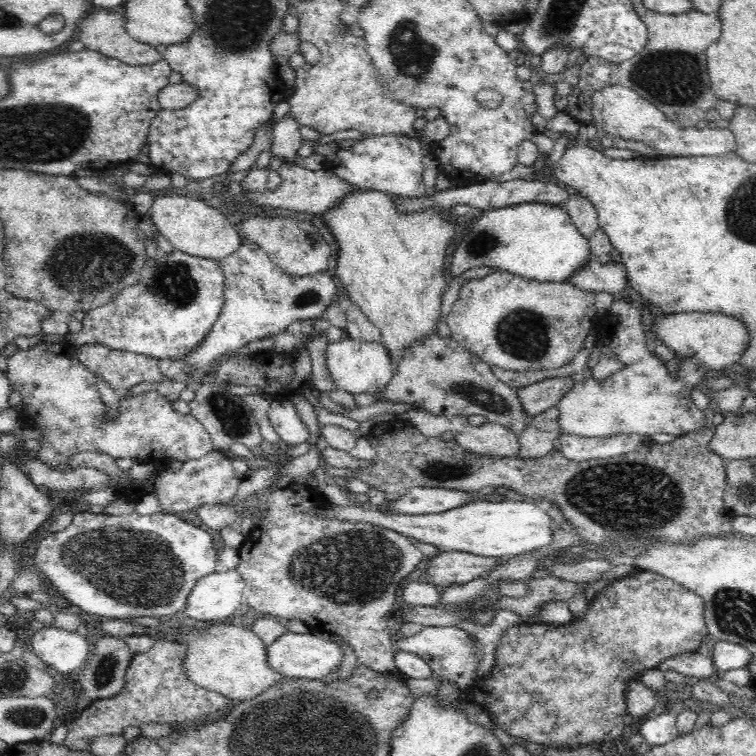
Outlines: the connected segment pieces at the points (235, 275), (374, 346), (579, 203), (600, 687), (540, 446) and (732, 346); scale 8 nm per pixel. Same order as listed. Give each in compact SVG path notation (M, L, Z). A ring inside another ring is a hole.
M253 242L240 245L238 251L218 262L224 273L222 312L218 321L210 328L206 340L193 348L190 355L177 361L159 361L160 372L167 380L195 379L198 377L198 369L212 365L216 358L231 351L243 351L246 344L254 340L274 339L290 324L298 320L320 318L332 301L339 302L341 288L333 274L320 272L302 277L289 275L277 268L267 253Z
M348 338L328 343L326 366L337 388L352 394L362 392L373 395L381 394L395 373L391 356L381 341L366 342Z
M572 191L565 203L566 213L570 215L570 221L574 222L576 229L586 238L592 237L599 230L597 210L594 205L580 195Z
M637 569L610 584L608 590L598 594L598 598L588 604L588 610L582 616L572 618L570 624L524 622L510 626L496 648L493 674L486 679L479 678L465 702L479 705L488 716L494 716L504 726L502 730L528 742L562 746L559 750L576 750L593 746L596 742L620 742L628 732L625 725L625 718L629 715L626 689L630 680L640 678L644 671L658 668L658 663L665 658L695 651L706 635L702 598L661 574ZM518 692L532 696L526 706L522 706L522 698L516 696Z
M557 407L549 408L529 422L526 429L519 435L520 458L540 458L550 454L558 447L561 428L558 422L559 410Z
M681 312L681 313L663 313L663 315L654 318L654 336L660 340L662 344L666 344L670 350L674 350L675 356L686 360L693 358L697 360L705 368L714 370L726 369L731 367L735 362L739 362L741 354L748 346L748 330L742 322L738 322L732 316L724 316L724 314L704 314L704 312Z

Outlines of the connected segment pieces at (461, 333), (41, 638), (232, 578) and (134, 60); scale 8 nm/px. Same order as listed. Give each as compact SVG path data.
M506 271L492 272L484 278L471 279L459 290L459 297L446 316L451 338L489 365L504 370L554 370L570 364L582 348L592 324L598 322L595 293L576 288L572 283L538 282Z
M44 627L33 635L29 647L53 673L70 674L86 666L92 643L76 631Z
M237 569L214 571L198 578L181 615L197 622L213 620L219 623L222 618L234 618L234 612L244 601L244 586L244 579Z
M97 9L83 19L78 32L78 46L84 46L88 50L94 50L110 58L117 58L132 66L149 65L158 62L161 54L155 46L134 40L125 27L125 16L122 10Z

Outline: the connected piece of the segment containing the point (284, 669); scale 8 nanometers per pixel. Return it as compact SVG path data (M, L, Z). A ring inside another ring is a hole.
M284 632L276 642L266 648L268 664L286 679L330 679L340 669L344 650L329 636L309 633Z

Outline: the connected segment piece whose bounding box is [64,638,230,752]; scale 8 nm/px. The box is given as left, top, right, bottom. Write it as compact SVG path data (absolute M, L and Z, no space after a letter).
M157 638L154 646L146 652L135 654L132 662L126 671L126 682L124 689L112 698L102 698L93 700L88 707L67 724L68 735L64 741L64 746L74 751L90 751L91 743L98 738L107 735L123 736L124 728L128 726L137 726L148 722L161 722L162 724L171 724L176 726L196 725L200 722L206 722L214 712L228 708L229 698L213 692L213 690L202 689L191 682L183 670L183 664L186 660L186 645L180 641L166 641L163 638Z

